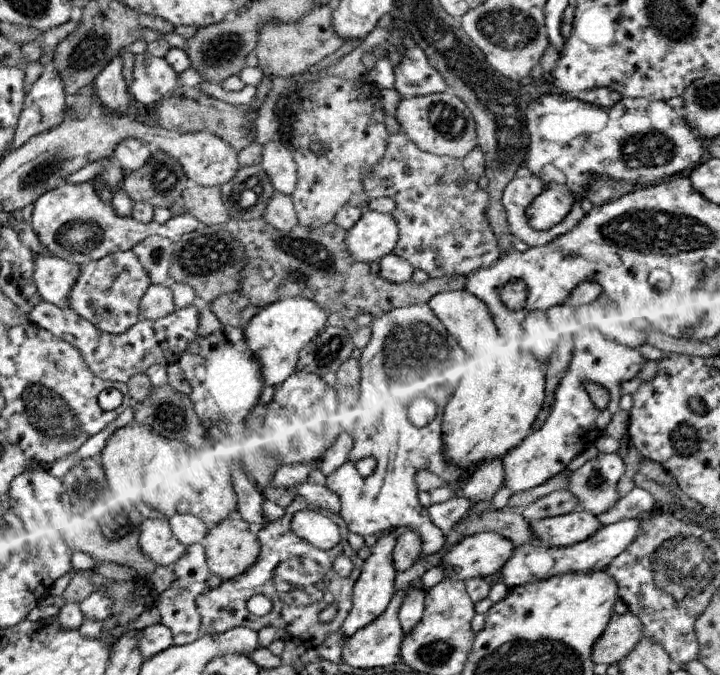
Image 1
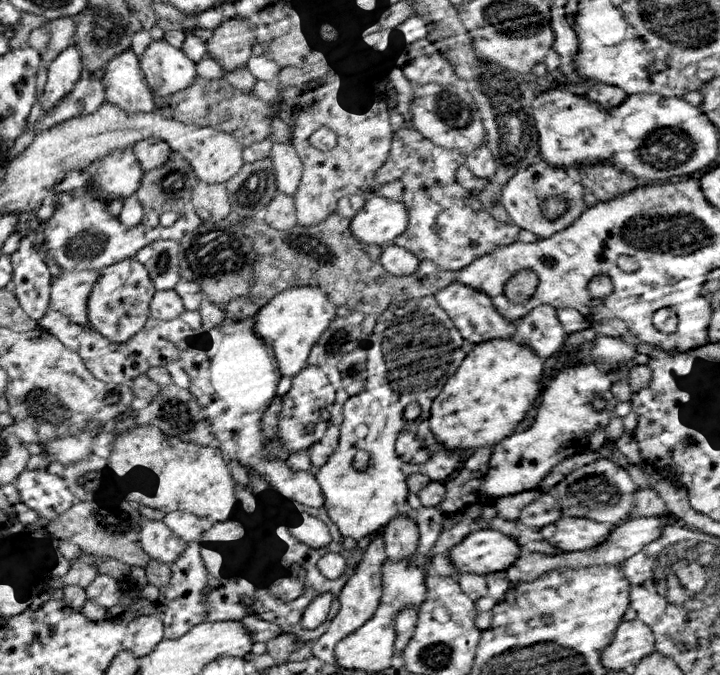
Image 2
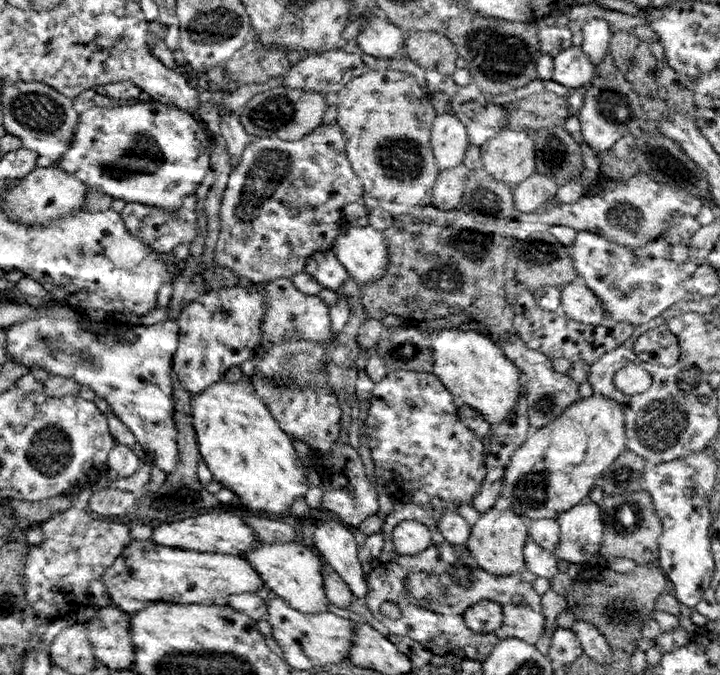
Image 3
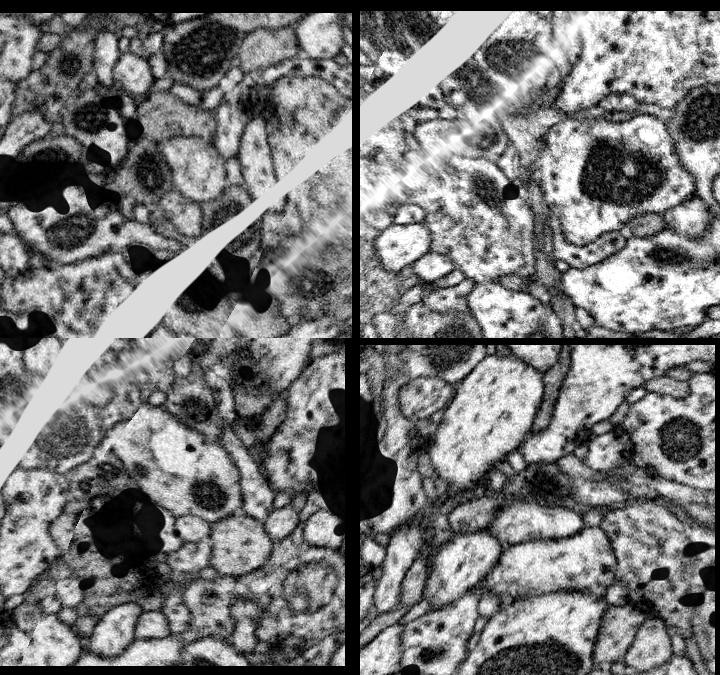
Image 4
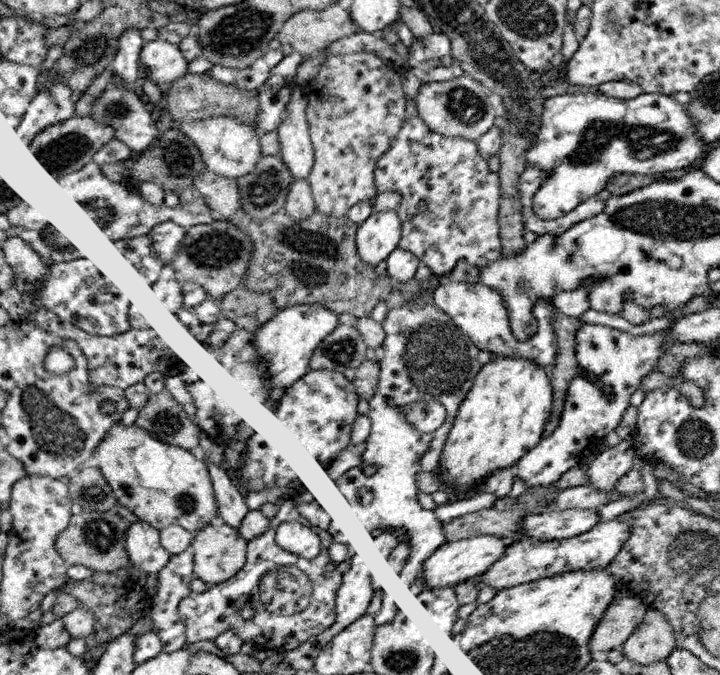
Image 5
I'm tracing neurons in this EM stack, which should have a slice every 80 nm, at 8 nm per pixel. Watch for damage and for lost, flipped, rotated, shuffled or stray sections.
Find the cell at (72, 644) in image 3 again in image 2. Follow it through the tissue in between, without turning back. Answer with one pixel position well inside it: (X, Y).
(657, 674)

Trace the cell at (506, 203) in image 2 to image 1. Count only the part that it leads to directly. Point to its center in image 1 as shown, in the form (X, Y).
(518, 195)

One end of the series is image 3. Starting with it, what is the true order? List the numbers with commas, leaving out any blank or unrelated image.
3, 4, 5, 1, 2

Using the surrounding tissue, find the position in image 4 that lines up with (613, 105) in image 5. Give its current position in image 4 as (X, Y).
(614, 125)

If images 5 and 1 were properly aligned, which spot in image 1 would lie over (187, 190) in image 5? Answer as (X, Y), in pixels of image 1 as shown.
(172, 200)

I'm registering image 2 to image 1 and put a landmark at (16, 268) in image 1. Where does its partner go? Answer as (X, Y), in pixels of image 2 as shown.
(26, 277)

